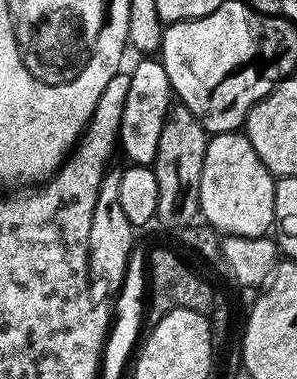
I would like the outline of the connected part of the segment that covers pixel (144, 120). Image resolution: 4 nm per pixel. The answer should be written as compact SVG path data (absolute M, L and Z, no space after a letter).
M142 59L135 69L129 70L128 99L124 102L124 115L120 123L118 140L120 149L126 152L126 161L132 165L153 166L156 147L160 143L160 131L164 119L172 108L172 90L168 71L164 71L161 60Z

